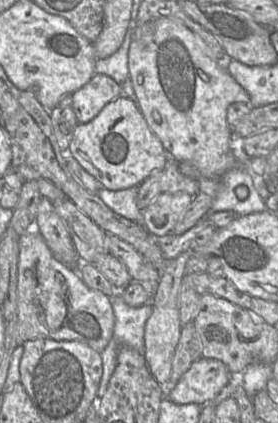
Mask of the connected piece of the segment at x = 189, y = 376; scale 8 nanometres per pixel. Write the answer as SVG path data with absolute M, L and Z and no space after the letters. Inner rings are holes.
M202 357L181 376L167 398L177 404L195 403L200 407L214 403L230 378L231 372L223 362Z

